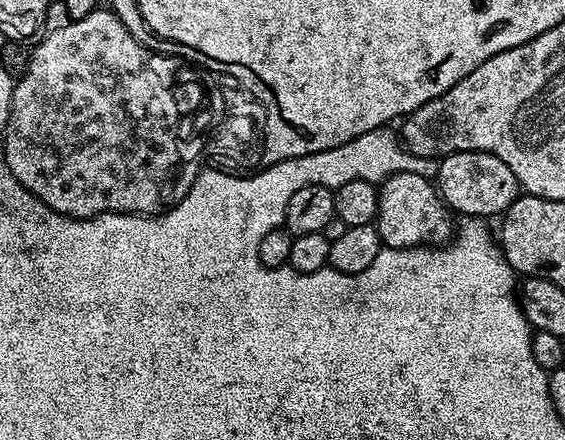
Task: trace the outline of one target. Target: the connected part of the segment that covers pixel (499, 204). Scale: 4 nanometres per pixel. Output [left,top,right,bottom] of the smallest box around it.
[436,153,520,219]

